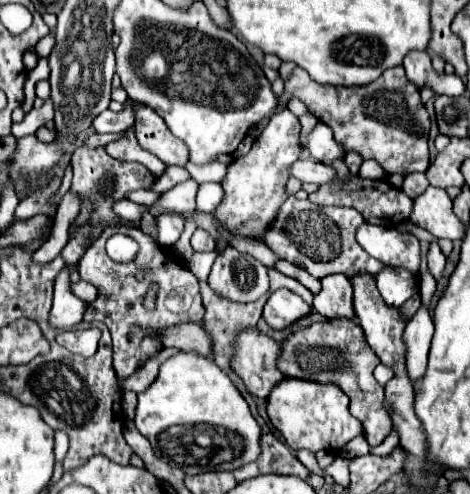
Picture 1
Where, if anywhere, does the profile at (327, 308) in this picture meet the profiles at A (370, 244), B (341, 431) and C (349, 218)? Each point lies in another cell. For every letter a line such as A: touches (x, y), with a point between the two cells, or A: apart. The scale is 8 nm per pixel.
A: apart
B: apart
C: touches (336, 274)

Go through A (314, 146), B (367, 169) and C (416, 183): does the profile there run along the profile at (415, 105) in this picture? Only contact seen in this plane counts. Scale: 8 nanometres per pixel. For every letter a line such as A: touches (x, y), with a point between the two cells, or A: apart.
A: touches (333, 135)
B: touches (378, 163)
C: touches (415, 172)

